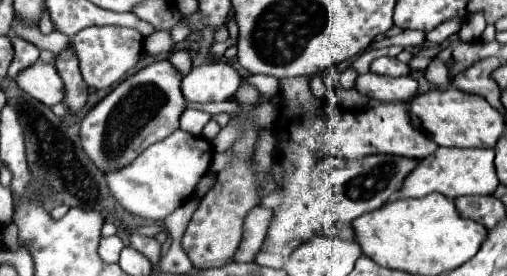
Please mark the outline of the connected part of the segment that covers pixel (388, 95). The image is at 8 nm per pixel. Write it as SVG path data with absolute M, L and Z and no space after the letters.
M363 73L357 75L353 89L377 101L409 101L417 93L417 81L411 77L385 77Z

